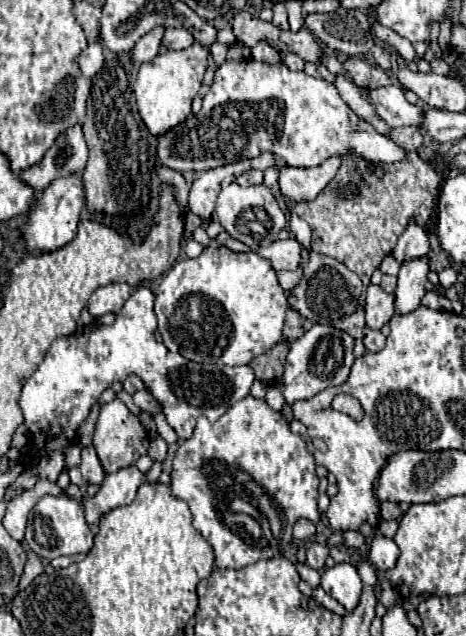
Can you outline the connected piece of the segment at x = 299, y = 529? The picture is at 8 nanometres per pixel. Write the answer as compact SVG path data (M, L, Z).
M299 519L293 527L295 539L311 539L315 535L315 525L309 519Z

